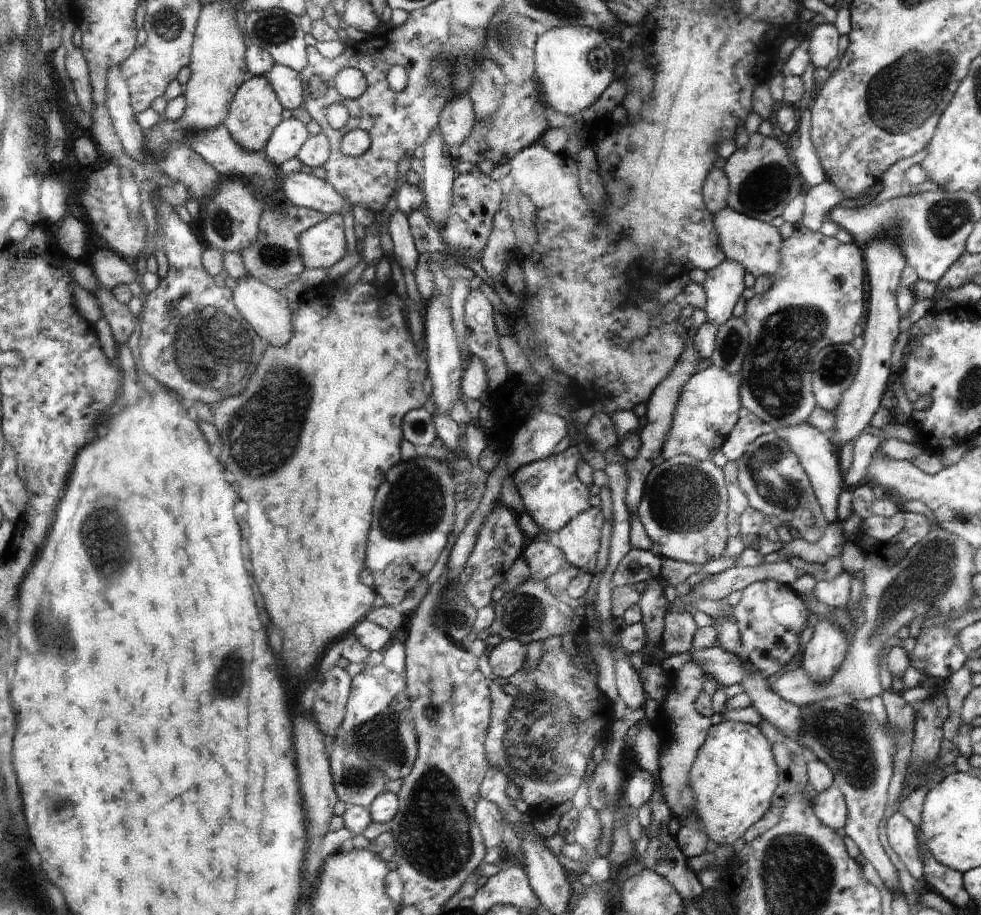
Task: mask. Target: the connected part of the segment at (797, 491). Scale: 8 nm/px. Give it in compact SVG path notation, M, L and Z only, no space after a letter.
M768 430L757 439L746 454L736 461L736 466L738 484L746 494L750 507L762 512L768 519L795 528L800 538L806 540L808 544L818 542L825 535L829 523L817 499L816 489L797 454L790 448L790 444L776 436L775 431Z

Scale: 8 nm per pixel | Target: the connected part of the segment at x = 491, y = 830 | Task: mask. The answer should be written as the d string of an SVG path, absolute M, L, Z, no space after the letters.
M481 796L474 806L474 821L478 824L480 833L484 835L485 844L490 848L500 846L502 842L502 814L498 807Z

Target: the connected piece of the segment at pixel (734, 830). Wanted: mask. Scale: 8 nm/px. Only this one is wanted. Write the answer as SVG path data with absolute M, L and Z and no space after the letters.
M727 718L709 728L706 740L699 748L694 762L692 762L689 777L690 786L694 793L694 808L698 818L704 823L707 838L719 845L733 845L738 838L742 838L752 825L766 814L772 802L772 794L778 788L778 769L776 757L772 756L766 736L760 728L752 723L730 721Z

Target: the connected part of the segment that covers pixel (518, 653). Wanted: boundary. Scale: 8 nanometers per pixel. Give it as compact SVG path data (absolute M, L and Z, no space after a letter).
M502 640L487 652L494 677L508 678L525 664L526 645L518 640Z

